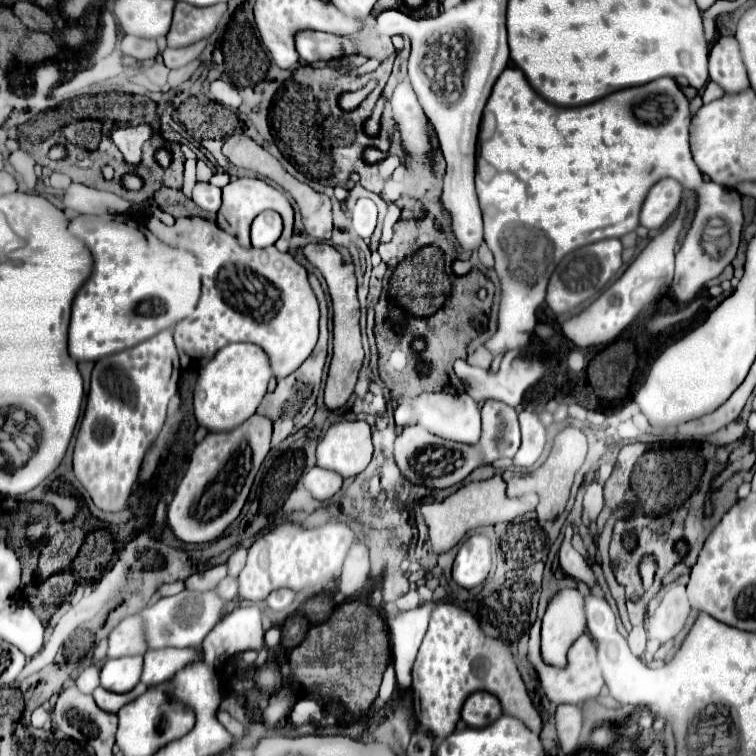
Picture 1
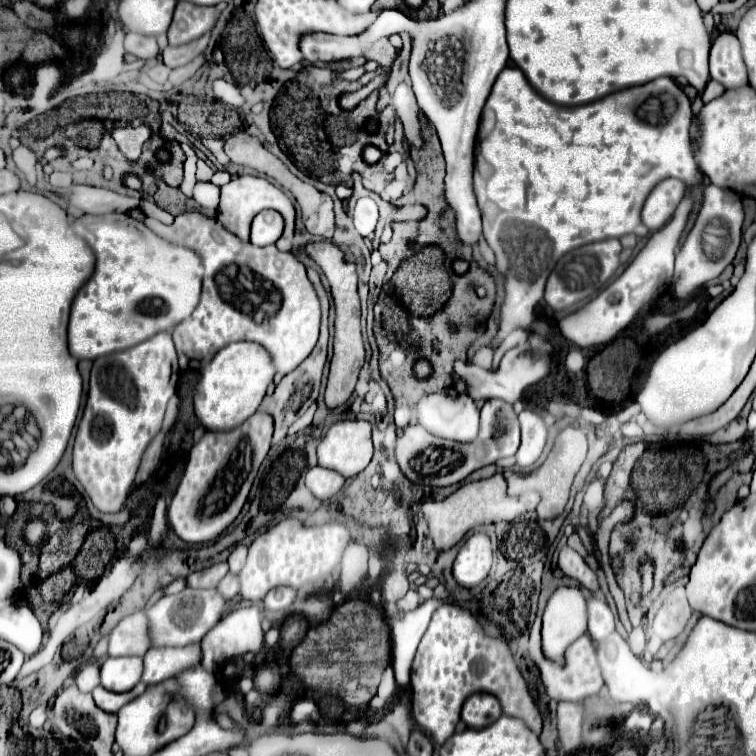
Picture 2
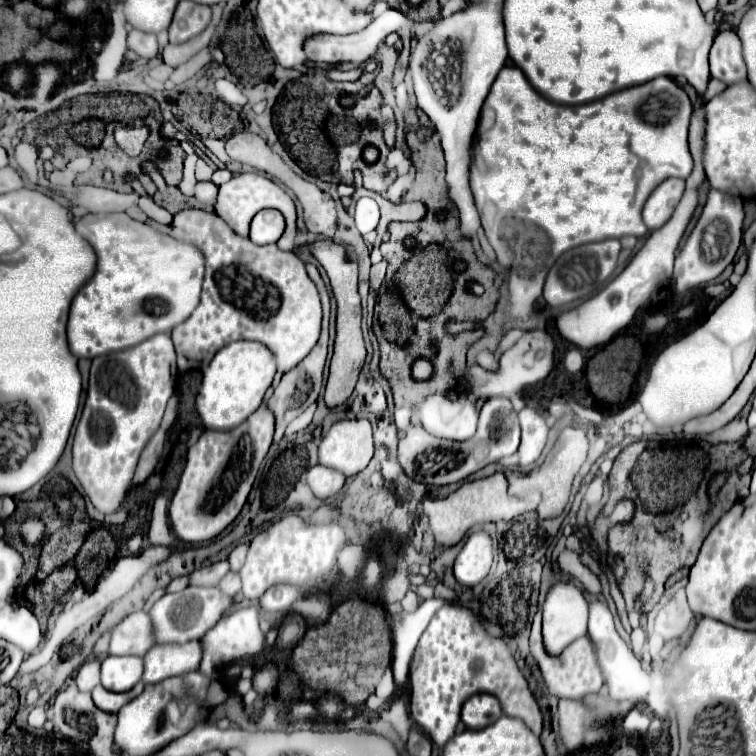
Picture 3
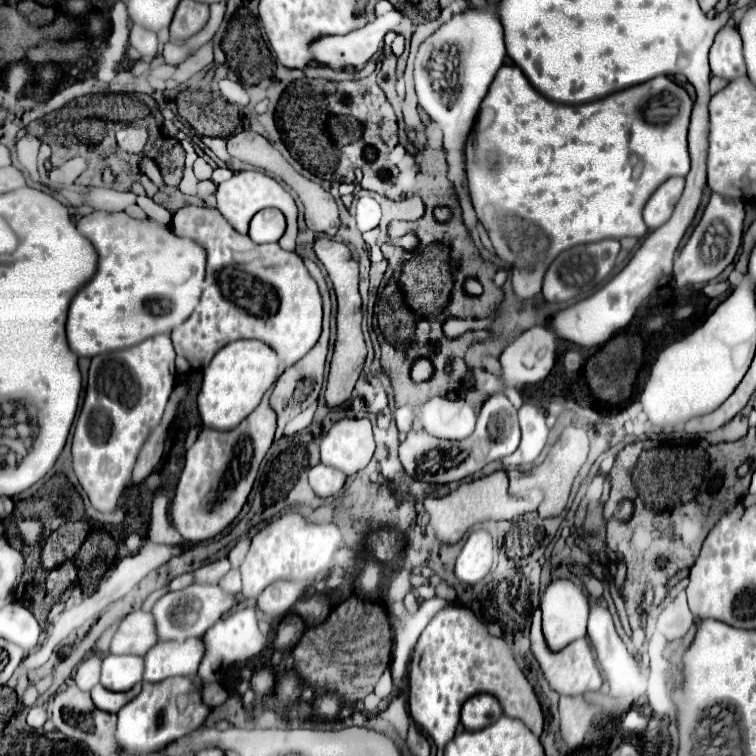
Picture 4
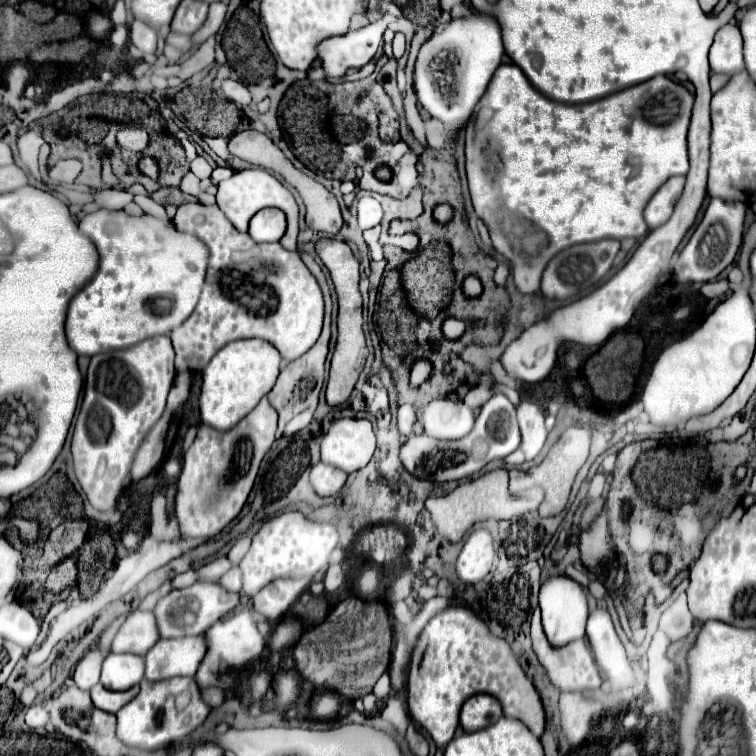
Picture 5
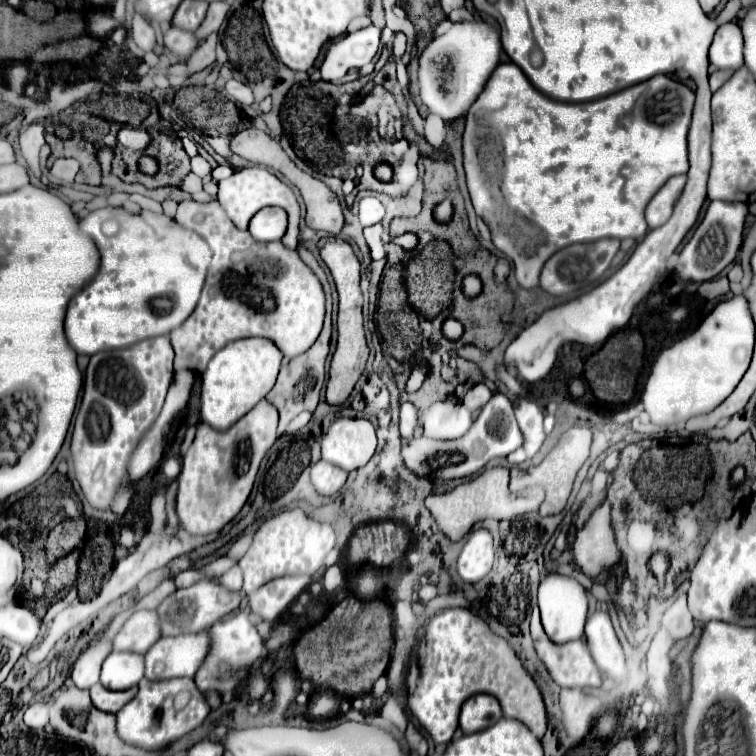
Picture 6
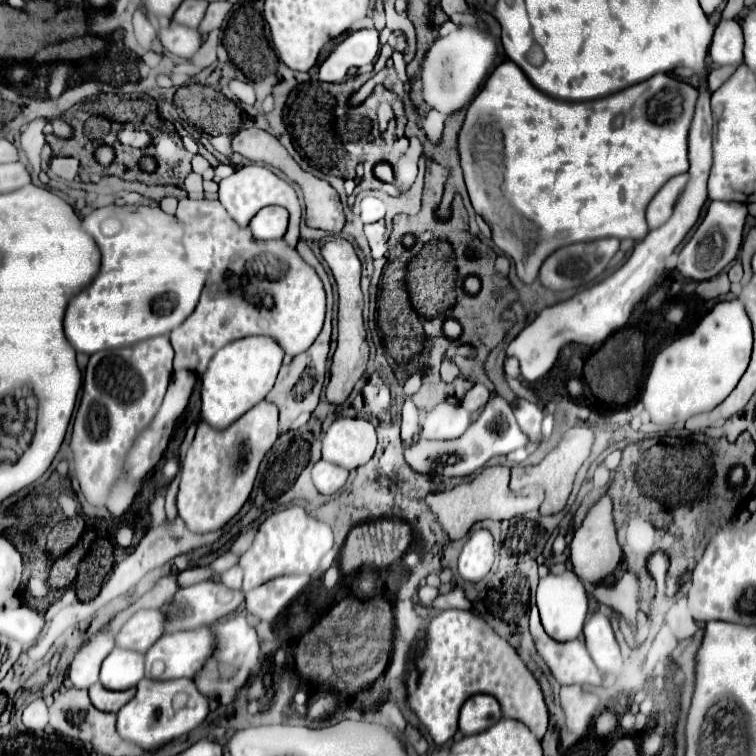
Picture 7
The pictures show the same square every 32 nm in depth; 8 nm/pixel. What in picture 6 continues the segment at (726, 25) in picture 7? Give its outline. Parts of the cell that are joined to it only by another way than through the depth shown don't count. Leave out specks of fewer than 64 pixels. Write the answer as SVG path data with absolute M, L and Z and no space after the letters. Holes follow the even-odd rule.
M726 22L716 30L714 42L710 46L710 66L712 70L722 70L722 68L738 70L740 66L744 66L742 32L738 22Z

